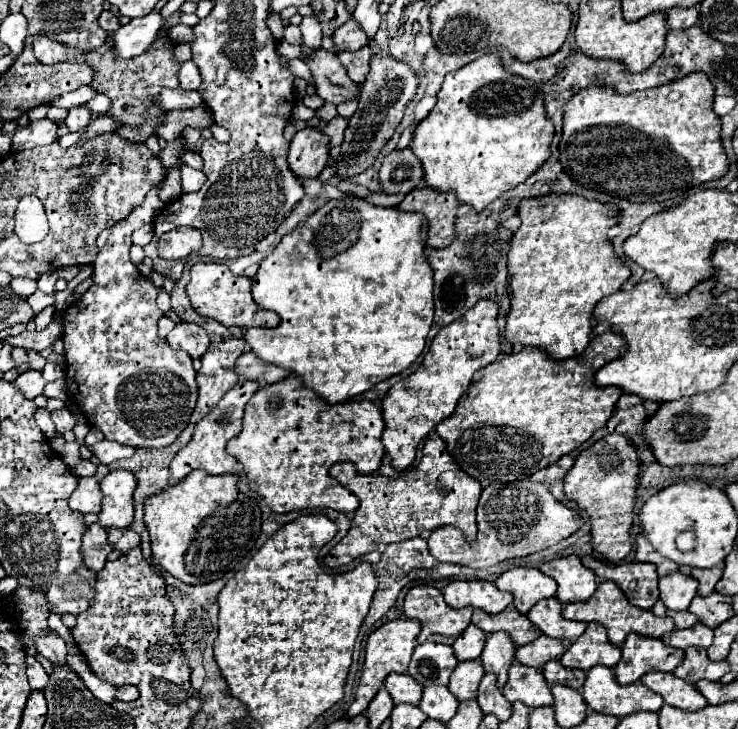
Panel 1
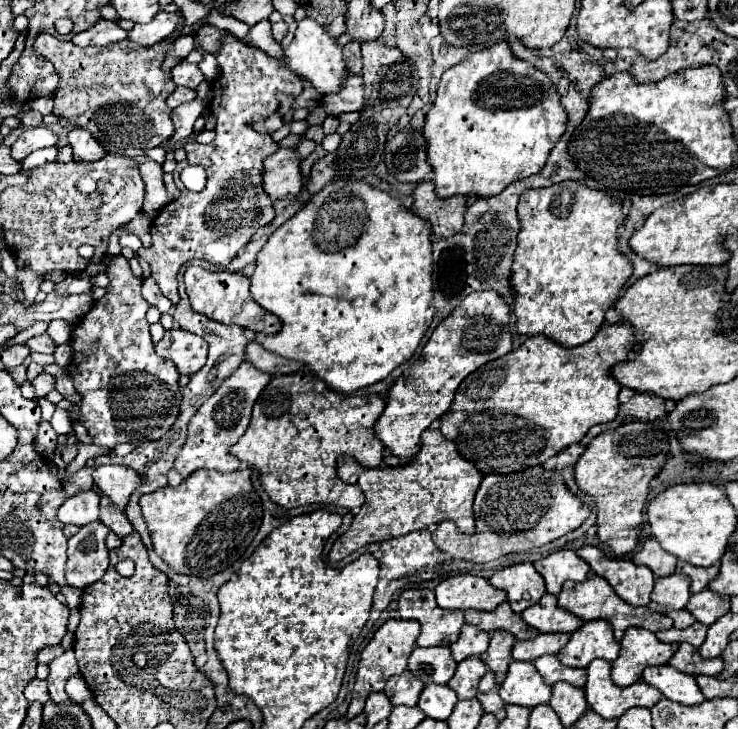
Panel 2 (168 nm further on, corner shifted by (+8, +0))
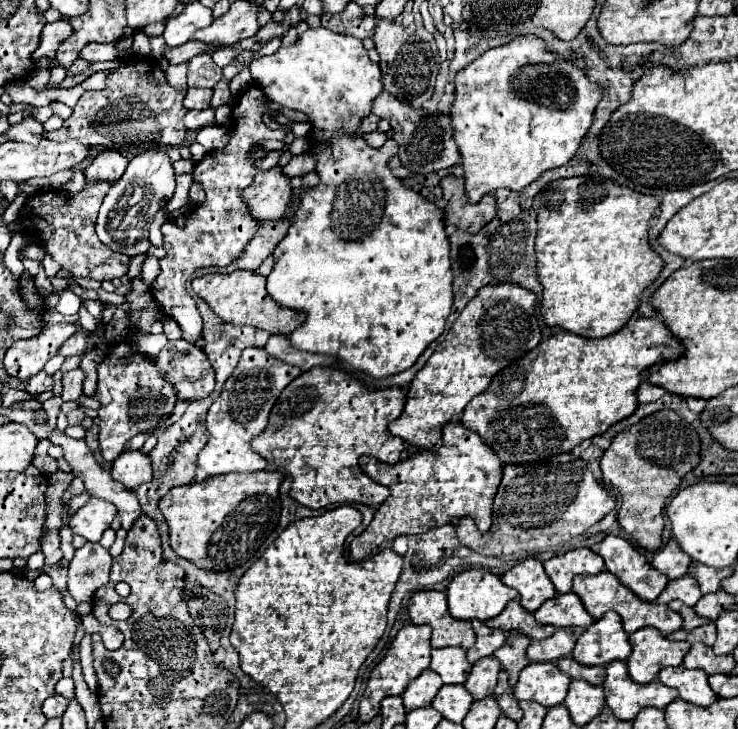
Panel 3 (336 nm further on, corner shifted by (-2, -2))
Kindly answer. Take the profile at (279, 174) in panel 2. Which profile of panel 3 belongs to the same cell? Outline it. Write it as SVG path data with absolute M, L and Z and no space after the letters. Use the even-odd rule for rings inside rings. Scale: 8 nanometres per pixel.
M274 166L266 172L258 172L252 186L242 192L250 214L268 222L278 220L290 208L294 190L290 178L284 174L282 166Z

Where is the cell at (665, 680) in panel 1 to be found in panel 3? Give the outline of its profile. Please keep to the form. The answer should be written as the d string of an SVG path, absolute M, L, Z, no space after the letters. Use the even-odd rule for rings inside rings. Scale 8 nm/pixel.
M684 666L662 668L658 680L664 686L676 688L682 700L692 702L696 706L710 706L718 700L718 696L712 692L708 684L708 674L702 670L688 670Z

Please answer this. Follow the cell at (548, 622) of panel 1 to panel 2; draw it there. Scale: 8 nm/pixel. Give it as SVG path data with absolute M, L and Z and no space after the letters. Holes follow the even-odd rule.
M544 594L538 604L526 608L522 612L522 618L528 626L540 630L540 632L568 632L572 634L578 630L584 622L570 614L568 610L558 606L558 598L552 594Z

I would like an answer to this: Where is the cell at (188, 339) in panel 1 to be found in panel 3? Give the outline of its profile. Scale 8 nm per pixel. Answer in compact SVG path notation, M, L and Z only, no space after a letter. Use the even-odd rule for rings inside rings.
M170 340L156 356L156 362L178 390L180 400L204 398L214 390L214 368L208 356L188 340Z

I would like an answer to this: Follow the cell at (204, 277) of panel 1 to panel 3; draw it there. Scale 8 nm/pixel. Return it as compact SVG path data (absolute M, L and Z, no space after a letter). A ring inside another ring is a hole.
M234 270L232 274L206 274L206 276L198 276L192 280L192 290L206 300L206 304L212 308L212 312L222 318L224 322L232 322L232 324L248 324L260 330L266 330L270 334L292 334L302 322L304 322L304 314L302 312L294 312L290 308L278 306L264 288L266 280L264 276L260 276L258 272L248 272L248 270Z

